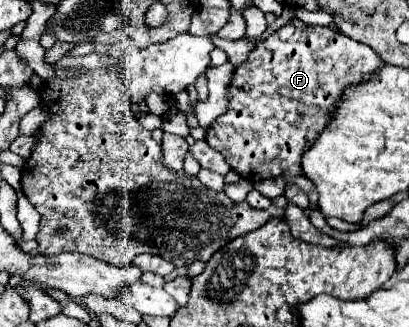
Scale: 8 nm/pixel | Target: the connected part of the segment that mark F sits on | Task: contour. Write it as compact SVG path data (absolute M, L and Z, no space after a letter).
M285 25L271 33L265 41L257 43L247 61L235 69L229 109L207 131L207 143L227 159L231 169L235 169L243 179L251 183L283 175L299 177L303 175L301 157L305 149L309 149L309 145L313 145L313 141L317 141L323 129L331 123L331 115L337 109L343 91L349 85L373 79L375 71L383 65L385 63L381 57L377 57L369 45L361 45L359 41L349 39L331 27L307 27L301 31L295 25Z

